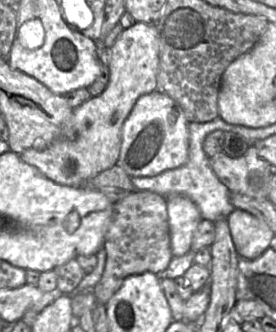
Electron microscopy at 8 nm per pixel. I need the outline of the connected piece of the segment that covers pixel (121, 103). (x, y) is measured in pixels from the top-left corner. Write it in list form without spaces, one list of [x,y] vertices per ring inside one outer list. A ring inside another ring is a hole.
[[[136,22],[124,29],[115,44],[107,48],[109,83],[102,94],[91,97],[83,105],[73,109],[73,123],[76,137],[73,140],[54,140],[43,149],[28,148],[19,156],[21,160],[36,167],[48,179],[66,186],[84,186],[84,184],[102,171],[117,164],[122,144],[122,128],[137,99],[156,90],[159,70],[159,36],[156,24]]]

